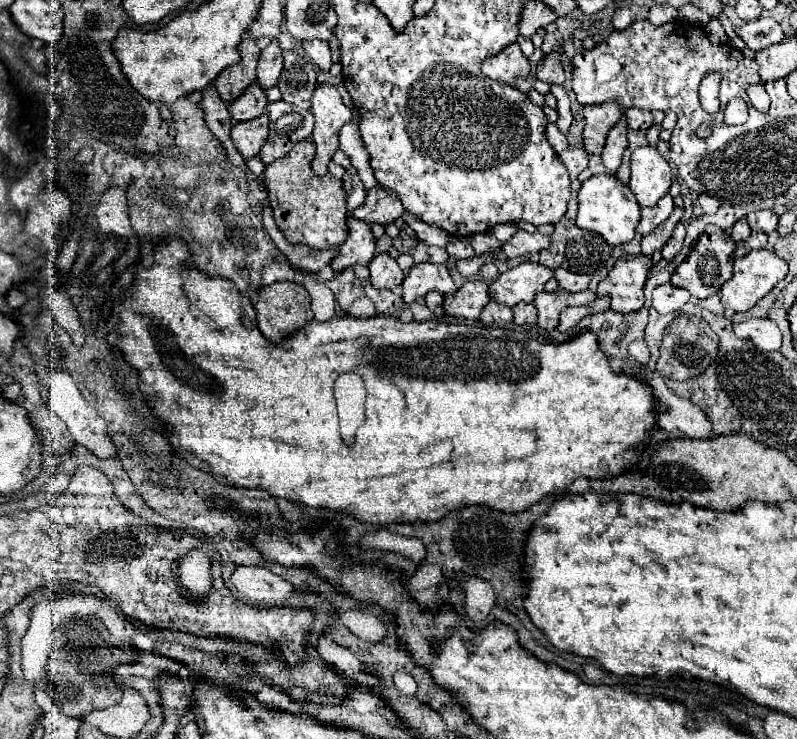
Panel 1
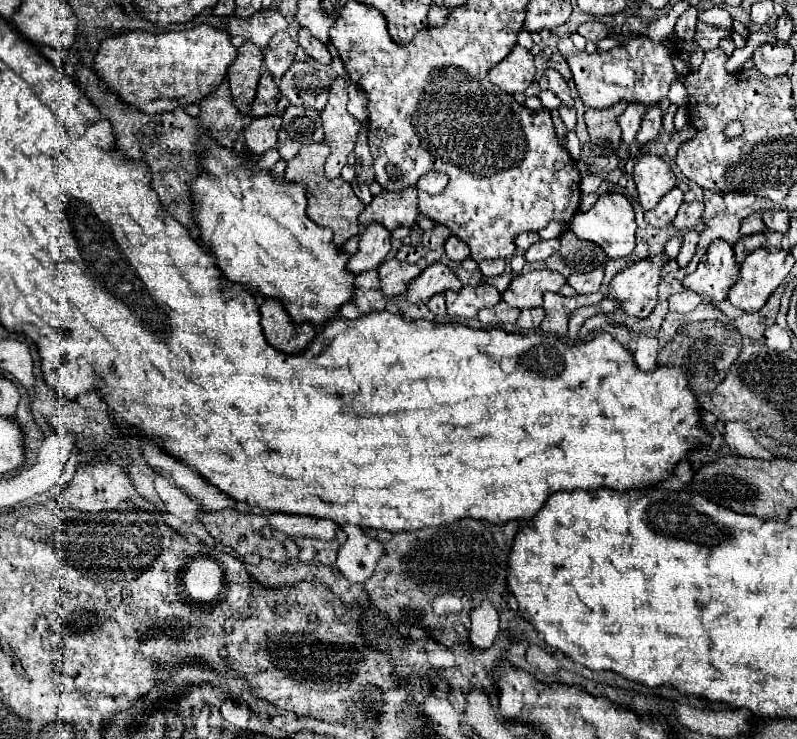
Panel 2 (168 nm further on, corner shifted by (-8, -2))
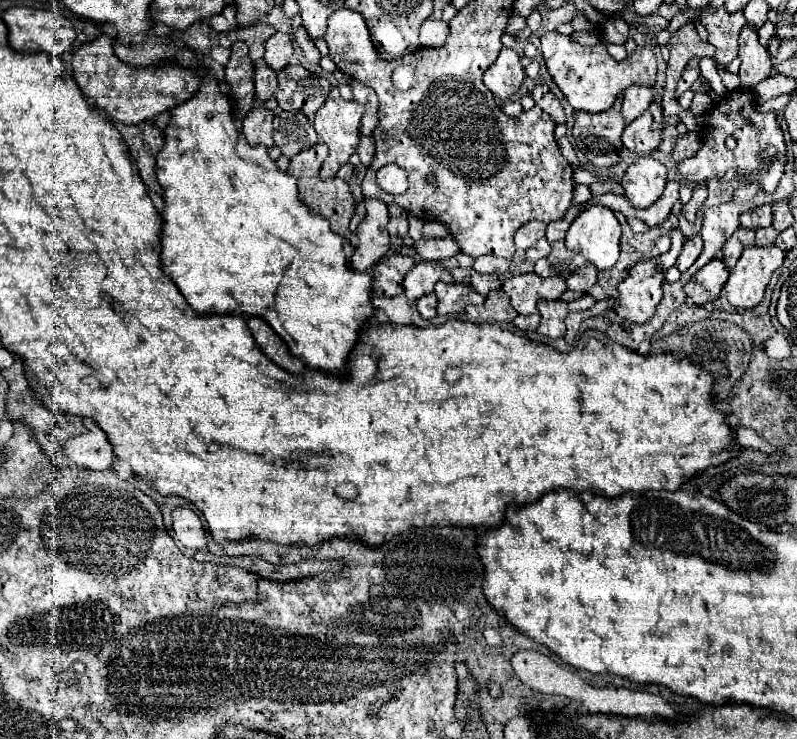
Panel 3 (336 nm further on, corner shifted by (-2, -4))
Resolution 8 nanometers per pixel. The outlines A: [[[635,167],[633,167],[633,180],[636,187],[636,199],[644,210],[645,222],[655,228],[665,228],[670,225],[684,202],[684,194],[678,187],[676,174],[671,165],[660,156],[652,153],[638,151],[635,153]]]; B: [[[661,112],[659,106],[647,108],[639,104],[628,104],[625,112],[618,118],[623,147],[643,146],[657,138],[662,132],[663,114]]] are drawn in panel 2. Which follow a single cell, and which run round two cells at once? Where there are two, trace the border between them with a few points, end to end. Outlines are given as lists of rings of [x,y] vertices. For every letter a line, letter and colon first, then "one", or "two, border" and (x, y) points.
A: two, border (674, 187), (655, 206), (644, 211)
B: two, border (648, 108), (644, 112), (636, 133), (636, 144)

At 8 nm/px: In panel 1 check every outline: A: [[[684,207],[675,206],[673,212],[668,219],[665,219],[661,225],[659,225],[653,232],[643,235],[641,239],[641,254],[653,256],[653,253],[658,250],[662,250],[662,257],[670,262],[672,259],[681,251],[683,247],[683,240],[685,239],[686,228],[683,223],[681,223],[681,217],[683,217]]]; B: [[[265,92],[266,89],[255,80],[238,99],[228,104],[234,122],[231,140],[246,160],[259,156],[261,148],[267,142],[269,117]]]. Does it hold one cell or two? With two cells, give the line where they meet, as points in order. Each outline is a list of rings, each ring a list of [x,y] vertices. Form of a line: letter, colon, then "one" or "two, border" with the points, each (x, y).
A: two, border (680, 222), (661, 247), (662, 249)
B: two, border (266, 113), (249, 120), (241, 120), (234, 124)

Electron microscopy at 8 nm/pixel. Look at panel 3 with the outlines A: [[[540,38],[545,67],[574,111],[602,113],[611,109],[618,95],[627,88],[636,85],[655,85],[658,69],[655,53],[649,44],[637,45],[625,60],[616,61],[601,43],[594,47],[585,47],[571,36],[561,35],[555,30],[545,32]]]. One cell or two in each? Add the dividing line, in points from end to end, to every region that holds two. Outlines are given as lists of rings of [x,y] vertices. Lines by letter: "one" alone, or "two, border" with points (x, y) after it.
A: one

